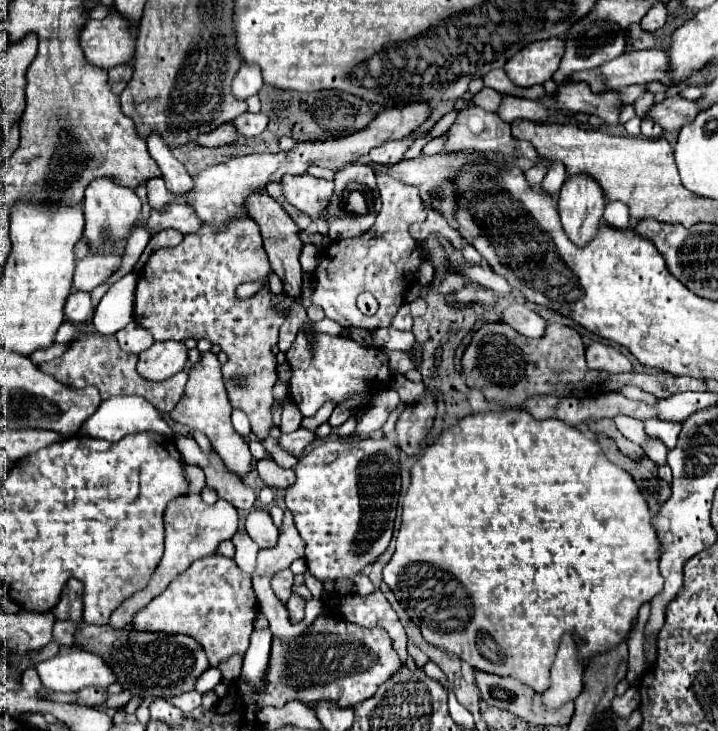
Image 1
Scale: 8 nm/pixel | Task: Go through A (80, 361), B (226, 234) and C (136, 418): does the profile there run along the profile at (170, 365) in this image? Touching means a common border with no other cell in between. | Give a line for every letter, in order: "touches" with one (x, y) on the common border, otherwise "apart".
A: touches (149, 378)
B: touches (168, 340)
C: apart

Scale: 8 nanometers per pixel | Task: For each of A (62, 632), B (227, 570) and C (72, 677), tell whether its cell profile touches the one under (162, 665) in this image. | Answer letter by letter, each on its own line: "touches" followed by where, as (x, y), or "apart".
A: touches (73, 635)
B: touches (173, 634)
C: touches (99, 657)

